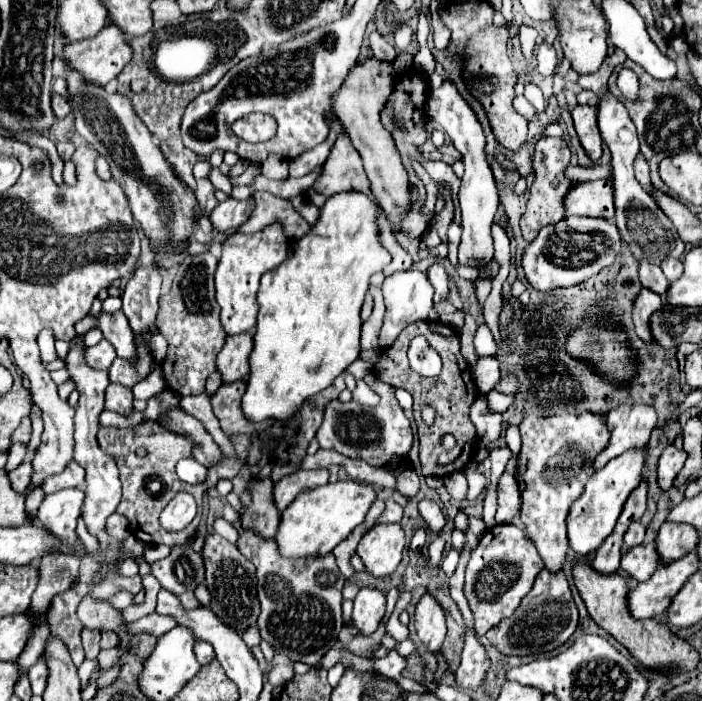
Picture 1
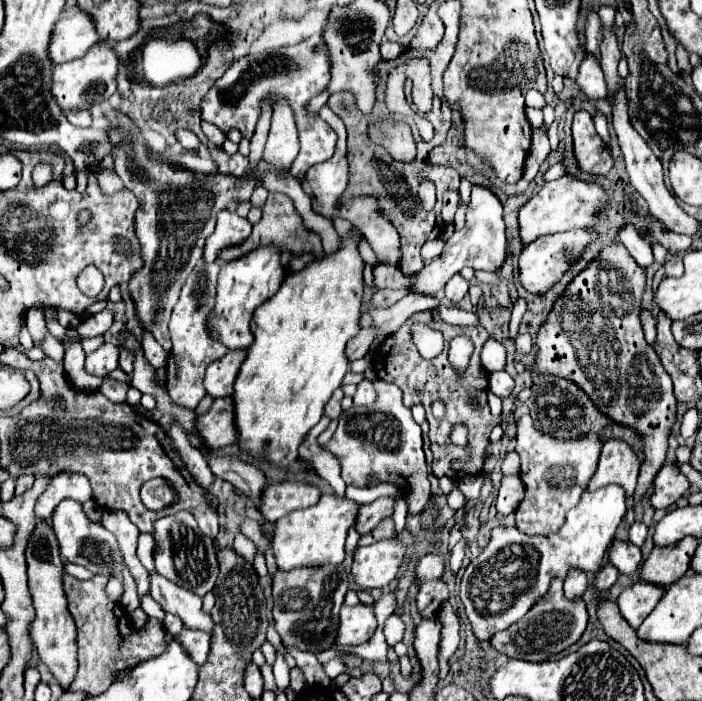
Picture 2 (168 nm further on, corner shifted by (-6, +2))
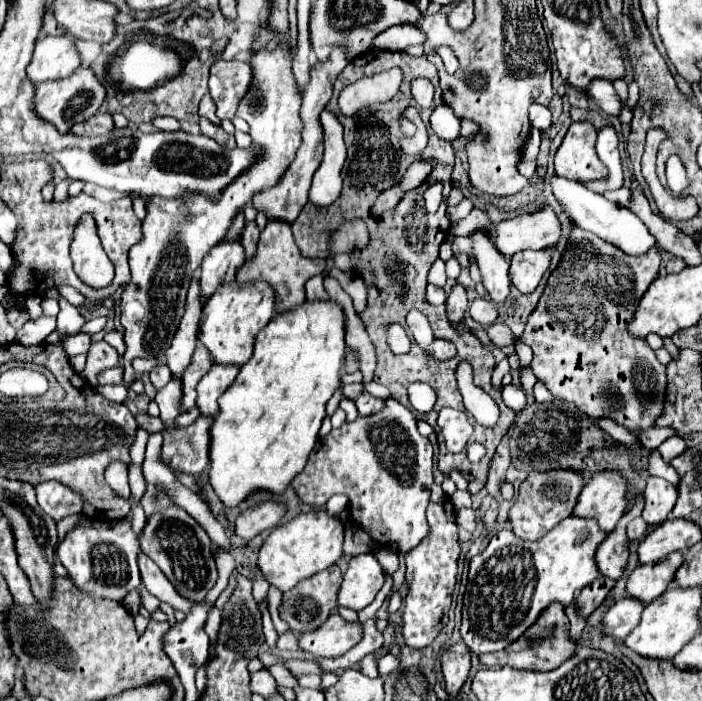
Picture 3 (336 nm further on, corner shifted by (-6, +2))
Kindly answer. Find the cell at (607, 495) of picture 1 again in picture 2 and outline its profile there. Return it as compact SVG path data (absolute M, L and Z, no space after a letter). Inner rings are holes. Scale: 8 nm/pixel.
M608 485L594 493L584 493L580 503L568 511L568 517L558 533L548 537L524 535L512 525L498 525L490 531L488 543L478 557L470 561L462 577L462 603L472 625L472 633L480 641L490 641L498 631L520 621L530 607L546 595L554 577L566 579L570 569L596 573L602 569L602 559L614 533L626 513L624 489Z

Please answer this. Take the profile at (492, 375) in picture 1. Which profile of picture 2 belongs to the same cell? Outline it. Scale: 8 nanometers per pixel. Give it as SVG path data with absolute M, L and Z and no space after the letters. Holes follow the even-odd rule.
M500 371L500 373L490 373L490 389L500 397L510 397L512 389L514 389L514 379L506 373L506 371Z

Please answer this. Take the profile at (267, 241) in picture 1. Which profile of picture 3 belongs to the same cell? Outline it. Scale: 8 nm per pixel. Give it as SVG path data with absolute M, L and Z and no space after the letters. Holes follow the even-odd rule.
M254 281L242 289L242 285L218 285L210 301L202 309L200 317L200 333L198 339L210 349L216 363L232 363L232 365L244 365L250 359L252 345L254 345L254 333L274 317L276 307L276 293L270 283L266 281Z

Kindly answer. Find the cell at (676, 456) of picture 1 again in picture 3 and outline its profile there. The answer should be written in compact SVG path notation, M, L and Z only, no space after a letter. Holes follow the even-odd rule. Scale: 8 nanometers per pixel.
M648 477L644 489L644 511L642 517L648 525L658 525L668 519L678 497L678 489L660 477Z

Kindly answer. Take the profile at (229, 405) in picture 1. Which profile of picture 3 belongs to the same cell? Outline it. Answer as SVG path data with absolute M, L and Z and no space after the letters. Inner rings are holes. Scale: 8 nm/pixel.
M198 417L192 425L176 431L162 431L162 461L172 469L190 475L200 475L210 463L210 427L214 417Z

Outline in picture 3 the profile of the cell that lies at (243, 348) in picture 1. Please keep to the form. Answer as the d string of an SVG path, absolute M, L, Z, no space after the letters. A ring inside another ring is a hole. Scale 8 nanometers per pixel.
M212 365L212 369L200 379L198 391L198 409L202 415L216 415L218 413L218 399L220 395L232 385L234 377L238 375L236 365Z

